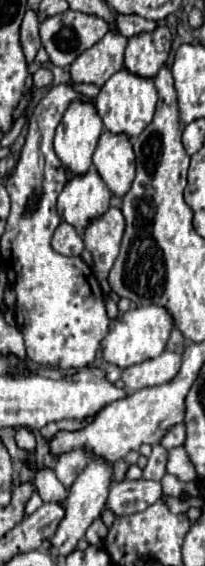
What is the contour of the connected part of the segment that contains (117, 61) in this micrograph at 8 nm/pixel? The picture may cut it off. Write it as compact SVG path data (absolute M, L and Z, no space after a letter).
M106 32L106 36L82 52L70 66L72 82L86 82L102 86L112 74L124 68L124 48L128 38L120 32Z

